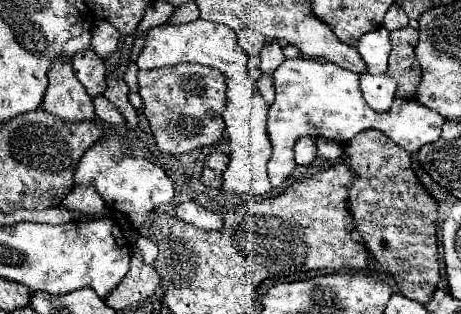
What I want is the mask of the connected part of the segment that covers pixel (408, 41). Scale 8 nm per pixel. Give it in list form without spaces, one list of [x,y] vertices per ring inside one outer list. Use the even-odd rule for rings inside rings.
[[[412,27],[390,31],[390,41],[392,41],[392,51],[390,51],[386,75],[398,81],[396,97],[412,99],[416,95],[420,77],[422,77],[420,65],[414,57],[414,45],[418,43],[418,31]]]

